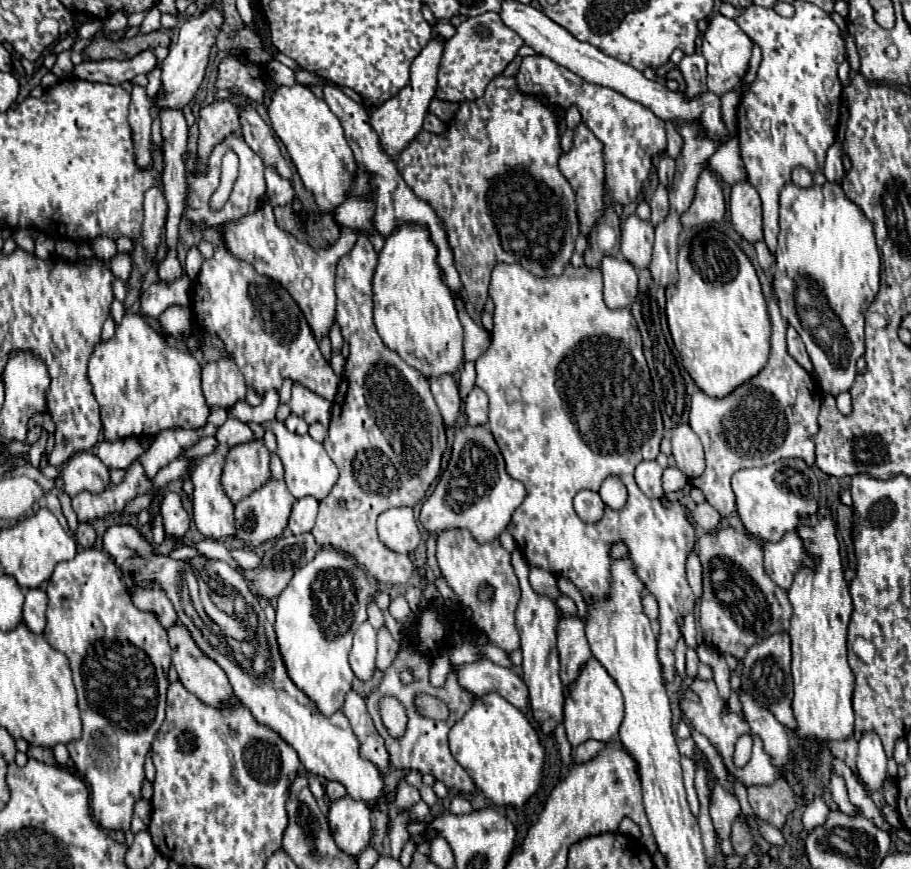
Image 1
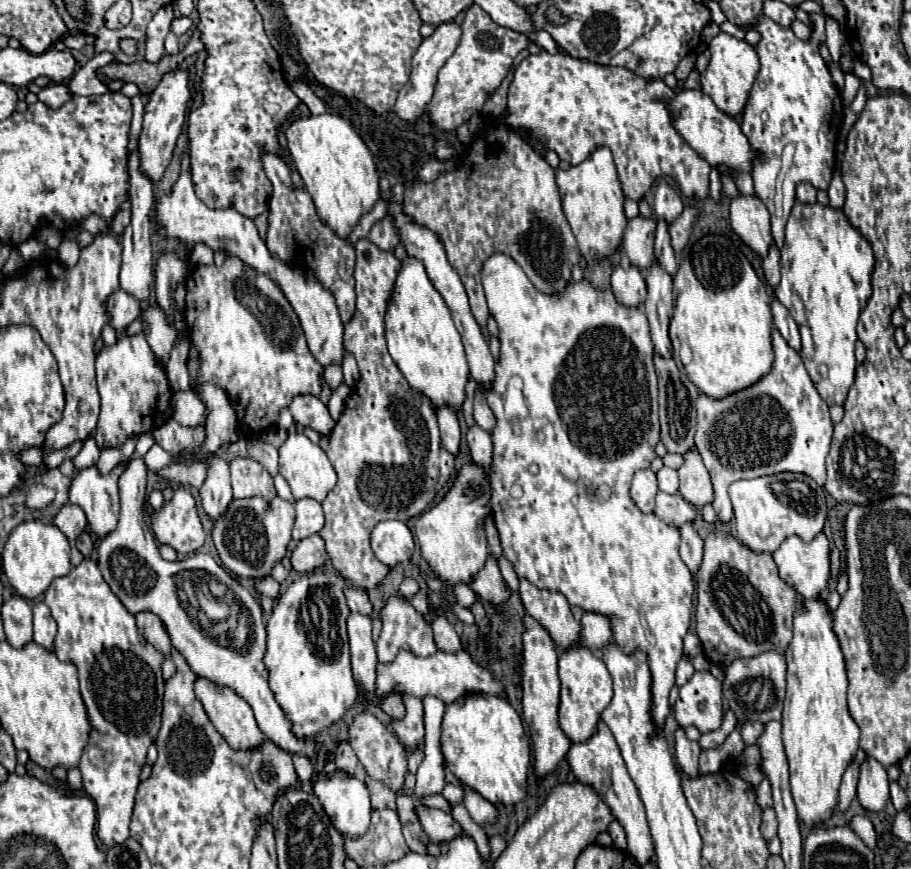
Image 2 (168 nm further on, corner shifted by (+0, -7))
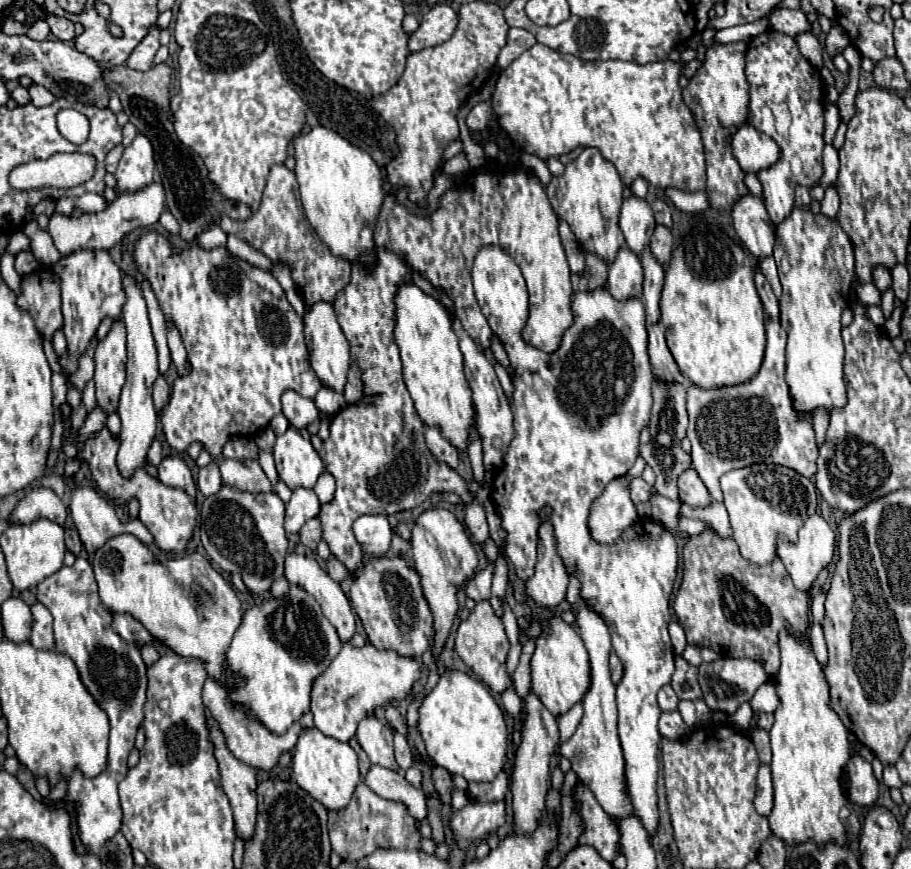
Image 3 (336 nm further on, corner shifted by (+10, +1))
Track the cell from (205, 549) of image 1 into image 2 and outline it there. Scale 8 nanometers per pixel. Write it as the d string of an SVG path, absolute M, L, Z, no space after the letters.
M266 576L266 578L256 578L256 580L254 580L254 586L256 586L256 590L258 590L260 594L270 596L270 598L276 598L278 588L280 588L280 584L278 584L274 578L270 578L270 576Z

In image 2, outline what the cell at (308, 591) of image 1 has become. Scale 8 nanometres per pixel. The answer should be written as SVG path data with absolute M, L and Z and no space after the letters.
M316 568L286 588L266 624L268 644L264 662L270 672L270 688L274 690L282 710L286 710L286 716L294 722L294 734L298 736L314 736L324 728L336 724L358 700L358 690L350 672L350 648L346 634L348 616L350 608L344 596L344 578L338 572Z

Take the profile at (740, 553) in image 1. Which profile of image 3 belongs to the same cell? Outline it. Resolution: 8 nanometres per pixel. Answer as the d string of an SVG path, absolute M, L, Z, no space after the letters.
M704 532L698 536L690 536L682 550L684 560L684 576L680 590L674 598L674 612L678 616L678 624L686 632L688 644L696 648L710 648L720 656L728 658L752 658L764 664L764 670L770 678L778 674L780 668L780 650L778 650L778 634L788 630L796 636L806 636L808 632L808 612L810 606L806 604L806 592L798 590L790 574L786 572L780 558L776 558L768 566L756 566L742 558L736 542L732 538L720 538L716 532Z

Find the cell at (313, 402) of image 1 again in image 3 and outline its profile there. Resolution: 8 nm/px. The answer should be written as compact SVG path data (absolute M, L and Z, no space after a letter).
M286 390L282 394L282 414L288 418L290 426L298 430L306 428L310 422L314 422L320 416L318 408L314 406L314 400L304 398L294 390Z

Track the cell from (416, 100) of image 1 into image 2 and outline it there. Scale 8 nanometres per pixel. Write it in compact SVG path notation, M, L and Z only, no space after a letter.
M446 22L446 24L440 24L432 36L424 38L424 42L420 44L420 48L416 50L414 58L412 58L412 74L410 74L410 80L400 88L398 92L398 100L394 104L394 114L408 122L408 124L414 124L422 112L426 110L426 104L432 100L432 94L434 94L434 86L436 86L436 76L438 76L438 70L446 64L446 60L454 54L458 42L460 42L460 26L456 26L454 22Z

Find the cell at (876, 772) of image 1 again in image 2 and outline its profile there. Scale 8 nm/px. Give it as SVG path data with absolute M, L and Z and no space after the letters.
M872 756L860 764L860 778L858 778L858 800L860 804L870 810L878 812L884 808L888 800L888 774L886 768Z

